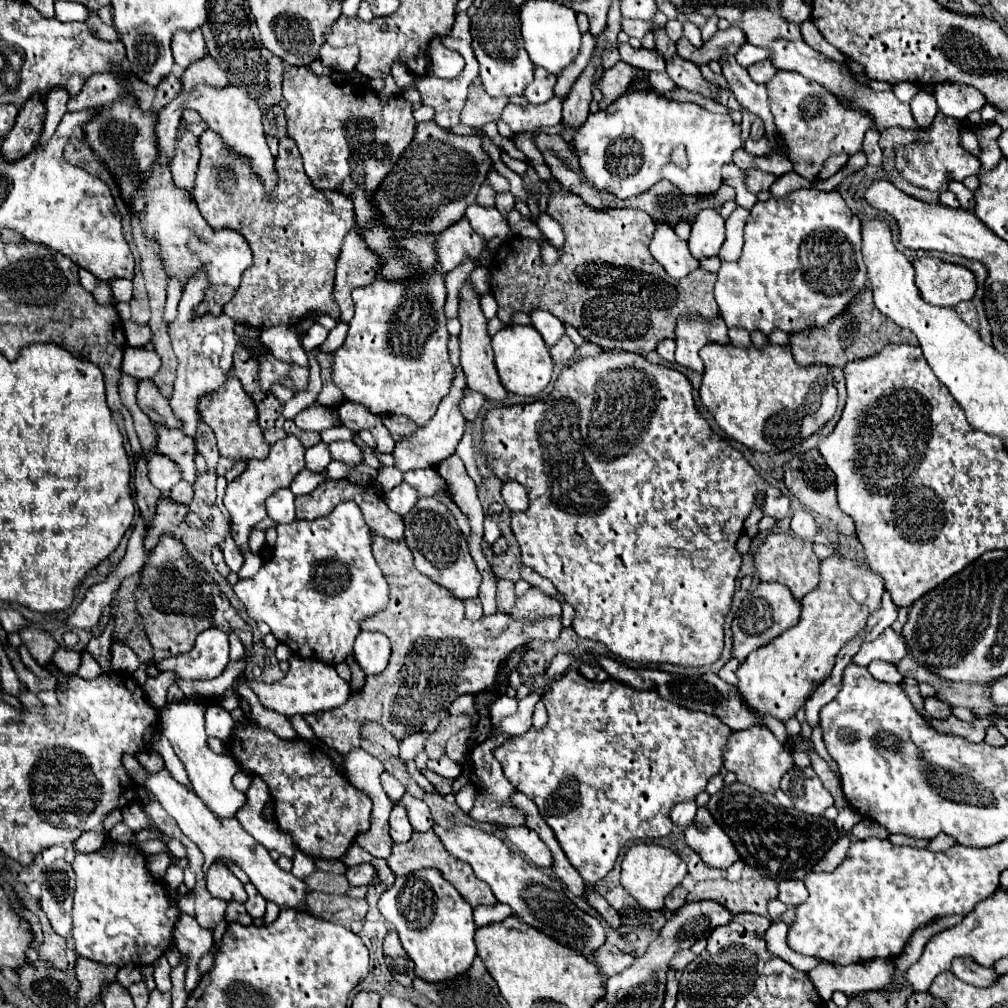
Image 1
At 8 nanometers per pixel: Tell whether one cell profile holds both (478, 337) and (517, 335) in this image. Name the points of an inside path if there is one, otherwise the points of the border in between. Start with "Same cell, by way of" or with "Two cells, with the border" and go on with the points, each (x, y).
Two cells, with the border (492, 337), (492, 346), (494, 349), (494, 362), (496, 363), (496, 368), (498, 374), (500, 375), (500, 380), (502, 381), (503, 387), (509, 393)

